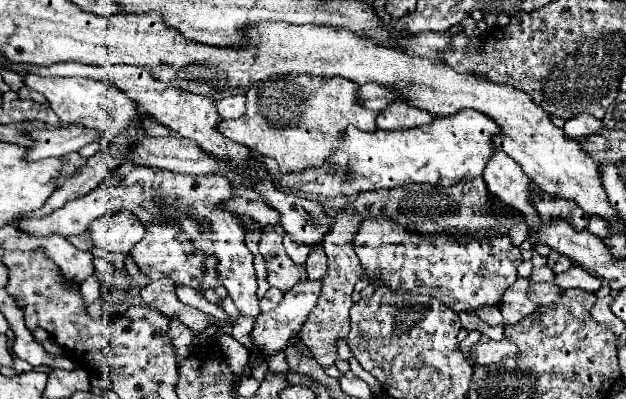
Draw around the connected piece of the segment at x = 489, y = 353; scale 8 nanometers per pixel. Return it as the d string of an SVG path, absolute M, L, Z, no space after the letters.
M480 341L468 351L468 357L478 365L498 363L512 355L516 355L516 345L512 345L512 341Z

